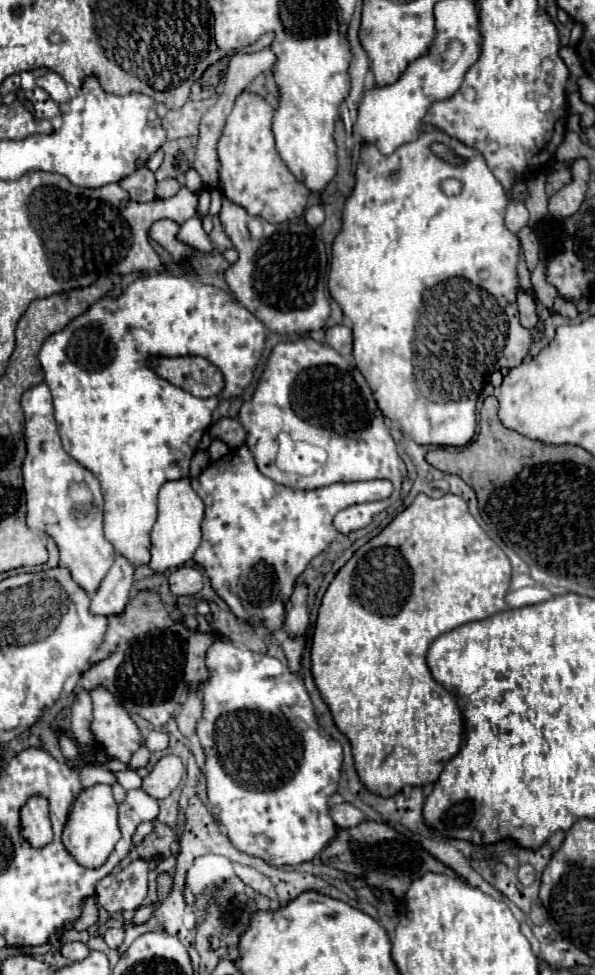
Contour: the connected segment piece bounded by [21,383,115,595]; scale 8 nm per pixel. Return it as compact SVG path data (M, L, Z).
M39 383L31 389L27 389L21 397L21 407L25 413L25 443L27 443L27 457L23 463L23 487L27 497L27 525L33 531L43 531L53 537L53 541L59 547L61 563L67 567L77 581L79 587L83 587L89 595L93 595L111 569L111 563L115 561L115 547L105 539L103 535L103 497L99 489L99 481L93 477L91 471L81 467L77 461L69 457L69 453L61 445L59 429L55 423L53 413L53 397L49 393L49 387L45 383Z

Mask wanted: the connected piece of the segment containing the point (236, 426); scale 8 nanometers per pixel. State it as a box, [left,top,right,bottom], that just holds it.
[209,417,247,449]

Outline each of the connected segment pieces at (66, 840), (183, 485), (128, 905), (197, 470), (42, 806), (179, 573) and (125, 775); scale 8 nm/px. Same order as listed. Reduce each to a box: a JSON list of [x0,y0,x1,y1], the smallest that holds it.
[[63,785,121,869],[151,479,203,571],[97,861,147,913],[191,451,209,479],[21,797,51,847],[169,567,203,595],[113,771,142,790]]

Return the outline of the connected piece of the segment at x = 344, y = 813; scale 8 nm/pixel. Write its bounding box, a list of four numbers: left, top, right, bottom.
[331,803,369,829]

